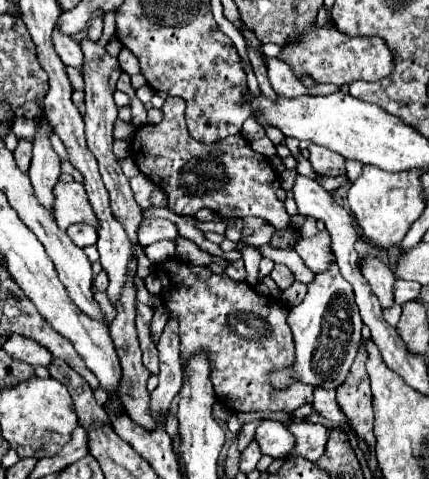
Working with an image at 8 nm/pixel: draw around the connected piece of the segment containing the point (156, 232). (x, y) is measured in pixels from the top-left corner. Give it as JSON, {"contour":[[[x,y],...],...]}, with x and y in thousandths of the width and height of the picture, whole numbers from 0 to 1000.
{"contour":[[[333,457],[329,474],[324,474],[324,507],[333,516],[343,516],[361,503],[413,499],[413,495],[417,495],[413,470],[389,457]]]}

